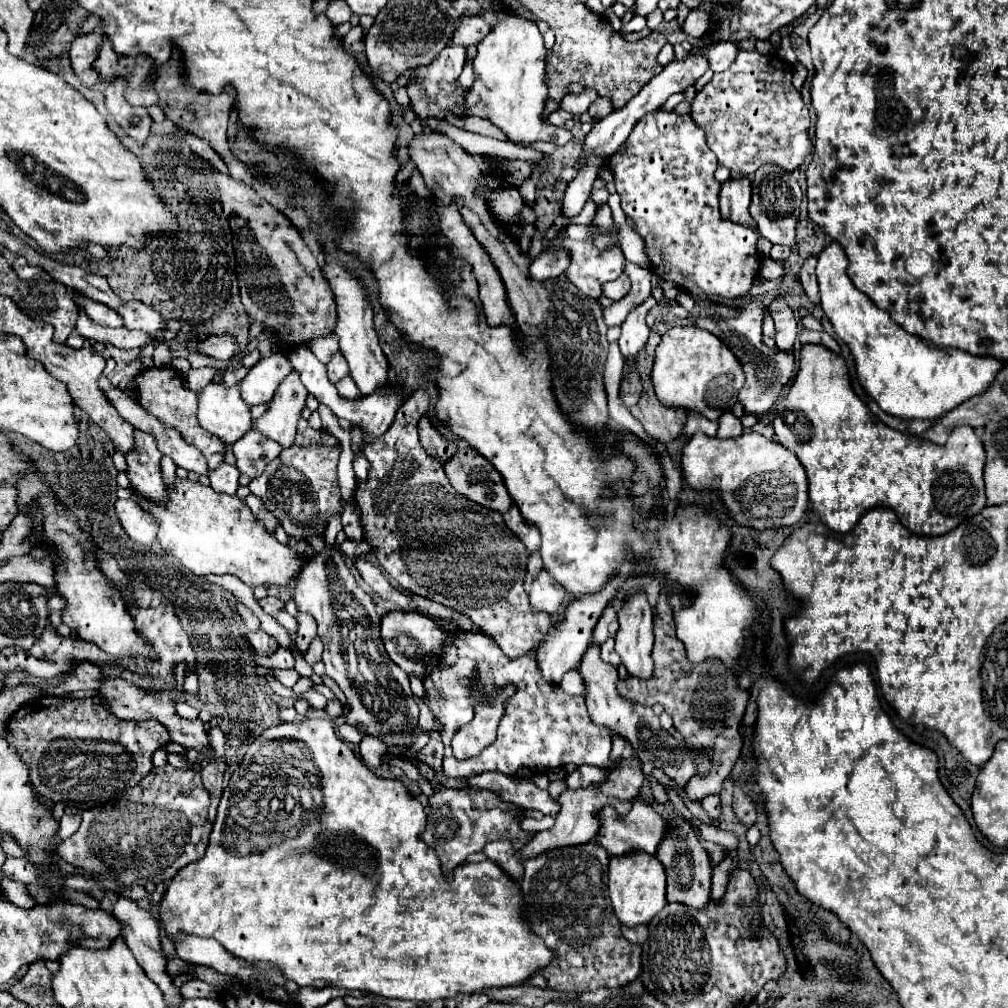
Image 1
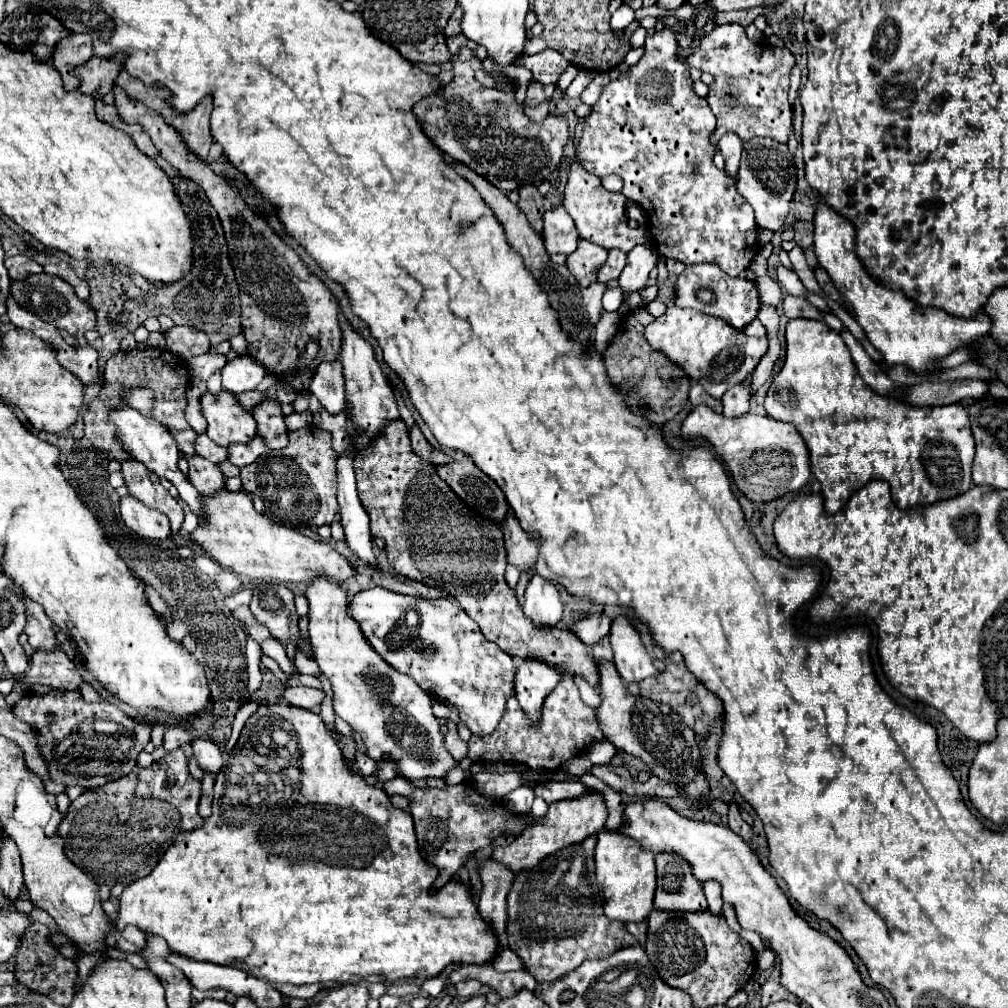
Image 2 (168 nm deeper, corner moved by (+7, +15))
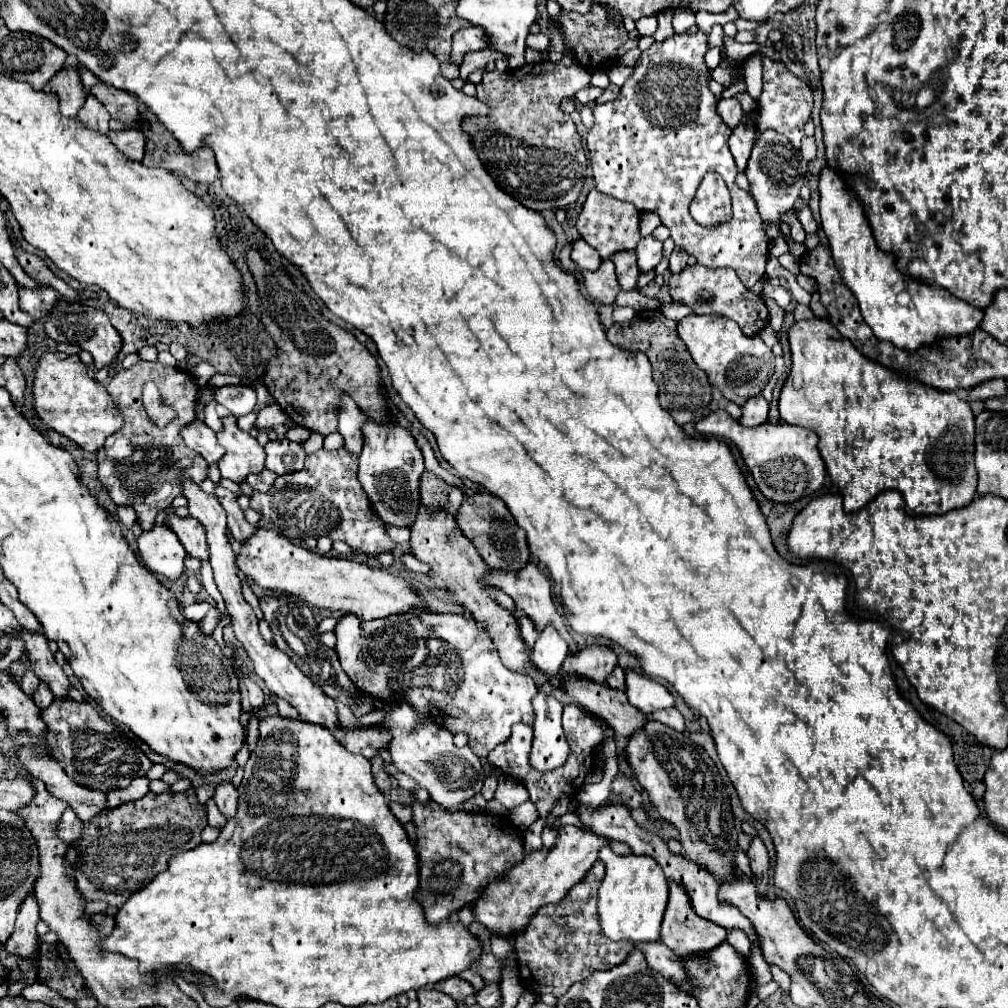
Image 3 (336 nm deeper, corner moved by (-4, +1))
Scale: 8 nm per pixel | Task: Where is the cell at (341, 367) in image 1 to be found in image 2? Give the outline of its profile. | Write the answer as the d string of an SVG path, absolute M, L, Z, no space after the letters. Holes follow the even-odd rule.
M321 362L311 380L311 394L319 398L329 414L345 412L343 394L343 366L341 362Z

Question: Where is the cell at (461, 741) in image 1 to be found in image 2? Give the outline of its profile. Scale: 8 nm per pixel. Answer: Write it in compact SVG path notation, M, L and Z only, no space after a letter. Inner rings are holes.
M371 588L357 592L349 606L353 616L379 656L395 670L411 676L423 692L451 702L459 710L459 718L475 736L491 734L499 724L505 702L513 692L515 662L485 640L479 626L463 612L463 608L447 598L425 600L391 592L387 588Z

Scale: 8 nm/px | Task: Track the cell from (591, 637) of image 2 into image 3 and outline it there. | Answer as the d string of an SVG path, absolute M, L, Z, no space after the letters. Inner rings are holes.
M592 644L574 654L568 654L566 662L562 664L562 672L576 672L590 680L606 682L606 678L614 670L616 662L618 662L618 656L612 648Z

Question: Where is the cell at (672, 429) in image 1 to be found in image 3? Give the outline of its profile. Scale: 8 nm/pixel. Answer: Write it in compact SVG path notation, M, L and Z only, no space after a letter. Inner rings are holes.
M642 310L636 312L628 324L614 324L606 336L610 342L622 342L622 348L630 352L644 352L648 356L652 364L652 376L660 388L660 404L680 426L686 422L698 422L708 414L708 404L712 398L708 378L702 370L698 370L698 366L694 366L690 354L686 354L686 346L678 342L674 320L668 320L660 310Z

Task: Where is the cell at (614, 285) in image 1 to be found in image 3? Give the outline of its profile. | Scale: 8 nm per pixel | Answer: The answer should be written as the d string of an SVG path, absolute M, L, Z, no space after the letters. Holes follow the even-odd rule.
M634 252L626 254L614 254L612 262L616 264L616 274L618 274L618 282L622 290L632 290L636 286L638 280L638 268L636 268L636 258Z

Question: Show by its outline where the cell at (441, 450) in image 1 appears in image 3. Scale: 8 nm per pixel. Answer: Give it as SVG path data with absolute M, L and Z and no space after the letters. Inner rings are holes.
M432 472L422 474L420 496L422 496L422 504L430 506L430 510L434 510L434 506L446 506L446 510L450 510L454 516L458 512L458 504L462 504L464 500L462 488L444 482Z

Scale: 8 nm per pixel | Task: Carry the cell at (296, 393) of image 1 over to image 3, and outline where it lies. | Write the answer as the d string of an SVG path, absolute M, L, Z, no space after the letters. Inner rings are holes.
M270 440L266 442L266 468L274 470L276 474L290 474L296 470L302 470L304 466L304 458L306 452L304 448L298 448L298 444L294 444L294 448L282 448L280 440Z

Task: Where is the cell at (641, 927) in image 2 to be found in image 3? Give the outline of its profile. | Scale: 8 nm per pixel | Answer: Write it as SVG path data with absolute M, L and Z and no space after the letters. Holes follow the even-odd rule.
M656 940L656 942L638 942L636 948L644 952L644 956L648 960L648 966L652 970L660 972L670 982L678 984L680 980L686 978L686 972L682 970L682 962L678 962L676 954L662 940Z

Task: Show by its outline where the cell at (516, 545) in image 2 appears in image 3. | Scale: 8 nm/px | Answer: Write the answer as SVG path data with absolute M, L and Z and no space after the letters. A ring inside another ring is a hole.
M528 562L524 568L514 570L514 572L500 572L500 574L494 572L494 574L488 574L486 582L492 584L492 586L496 586L496 588L500 588L500 590L504 590L508 596L512 596L512 600L516 602L516 608L522 610L522 612L526 612L534 620L536 630L542 630L546 624L552 624L556 630L560 630L562 638L570 644L570 652L576 652L576 648L572 646L572 638L570 638L570 634L568 634L568 630L564 626L564 620L562 620L562 616L558 614L558 610L556 610L556 606L552 602L550 578L538 568L538 564Z

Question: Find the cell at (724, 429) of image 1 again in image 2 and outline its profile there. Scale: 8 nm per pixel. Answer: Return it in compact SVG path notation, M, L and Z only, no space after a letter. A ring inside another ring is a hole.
M735 386L729 388L723 394L723 416L737 418L749 412L749 400L751 400L751 386Z

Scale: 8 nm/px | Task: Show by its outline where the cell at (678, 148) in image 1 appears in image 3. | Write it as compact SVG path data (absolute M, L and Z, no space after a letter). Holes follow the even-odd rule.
M698 32L694 36L674 34L664 42L654 42L646 52L642 52L640 60L634 66L632 76L624 82L620 96L614 102L606 102L594 108L594 126L586 136L586 146L590 150L592 176L596 188L612 198L634 204L640 212L654 212L660 216L662 224L670 228L672 240L676 246L684 248L690 256L696 258L698 264L706 268L728 266L736 270L738 278L746 288L756 286L764 278L764 268L768 262L770 240L764 230L764 222L754 206L754 198L736 186L736 164L728 148L728 138L732 130L722 122L716 112L718 98L708 90L704 64L704 54L708 50L706 34ZM706 172L720 172L724 178L730 196L732 196L732 218L730 222L708 230L694 222L688 212L688 206L696 194L696 188Z

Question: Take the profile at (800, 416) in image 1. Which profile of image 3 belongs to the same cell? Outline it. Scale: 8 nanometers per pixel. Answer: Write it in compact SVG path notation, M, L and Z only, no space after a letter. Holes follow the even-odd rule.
M814 318L814 320L794 322L794 326L788 332L788 338L790 338L790 348L792 348L792 370L780 392L780 422L792 424L792 426L802 426L802 428L814 430L818 434L818 438L820 438L818 450L824 458L824 464L826 464L826 470L828 470L832 482L840 488L840 494L844 498L844 512L858 512L860 508L864 508L870 500L874 500L884 490L900 492L904 496L906 512L910 516L944 514L944 512L968 506L974 500L976 484L978 484L978 472L974 466L974 414L966 400L962 400L956 392L938 392L926 384L902 380L898 374L890 372L888 368L884 368L884 366L868 360L864 354L860 354L854 348L854 344L848 338L844 338L828 320Z

